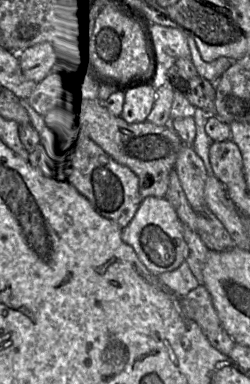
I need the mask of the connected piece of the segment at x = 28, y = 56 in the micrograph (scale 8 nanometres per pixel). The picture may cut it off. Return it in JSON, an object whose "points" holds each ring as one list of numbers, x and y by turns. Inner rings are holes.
{"points":[[44,42,17,53,24,76,39,83,55,69,52,43]]}

